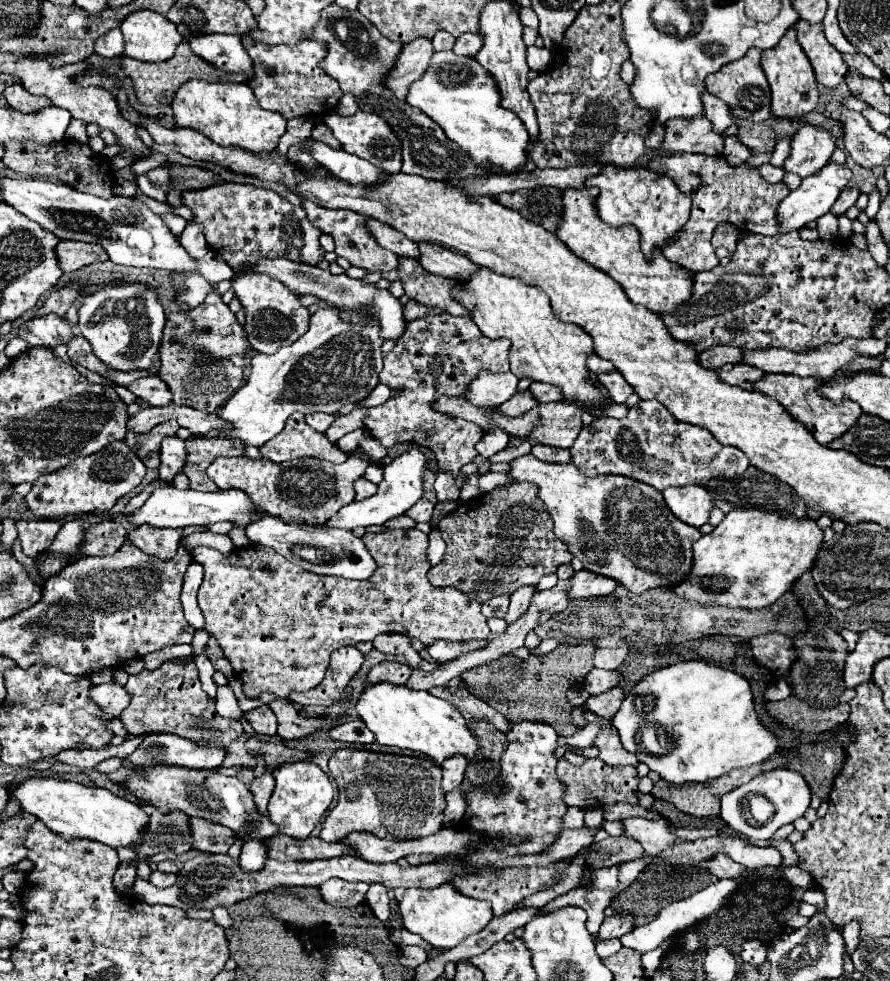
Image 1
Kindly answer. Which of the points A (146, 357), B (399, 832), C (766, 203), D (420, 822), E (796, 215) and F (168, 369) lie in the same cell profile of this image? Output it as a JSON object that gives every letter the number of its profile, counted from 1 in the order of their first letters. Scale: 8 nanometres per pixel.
{"A":1,"B":2,"C":3,"D":2,"E":4,"F":5}

